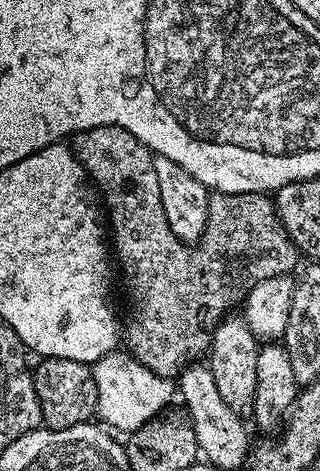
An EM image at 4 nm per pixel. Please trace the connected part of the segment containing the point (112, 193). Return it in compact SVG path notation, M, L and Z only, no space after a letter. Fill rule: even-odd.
M97 126L93 130L76 132L73 137L73 147L76 158L81 162L83 169L87 171L92 185L97 189L98 195L105 205L105 212L109 217L109 232L113 237L113 252L117 257L118 267L119 264L123 267L123 276L127 279L127 292L131 295L131 313L128 314L127 320L125 316L126 351L130 352L137 362L141 362L146 368L153 370L153 374L168 378L178 377L188 364L196 363L202 357L199 355L202 352L204 355L210 349L211 334L219 325L219 321L242 305L249 294L249 290L253 290L253 286L257 286L257 282L265 282L265 278L286 276L296 271L295 263L301 260L301 253L283 228L279 214L275 210L275 201L270 195L261 192L254 192L253 194L225 194L220 192L212 195L208 202L208 224L205 226L204 234L200 237L198 243L192 246L190 243L180 241L177 234L170 229L169 222L166 221L165 209L161 204L160 187L157 184L157 173L154 170L155 156L140 140L133 138L133 134L129 134L129 130L125 130L121 126Z

